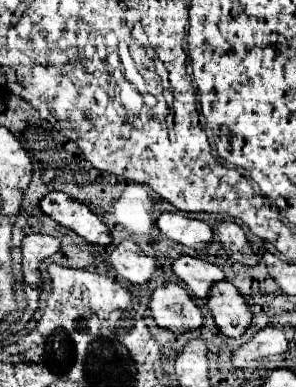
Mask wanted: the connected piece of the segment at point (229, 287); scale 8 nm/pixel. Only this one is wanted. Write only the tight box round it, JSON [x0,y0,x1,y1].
[208,281,252,337]

